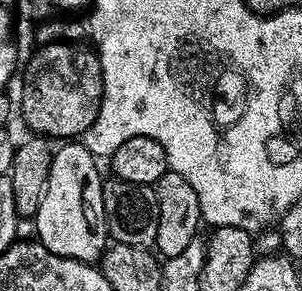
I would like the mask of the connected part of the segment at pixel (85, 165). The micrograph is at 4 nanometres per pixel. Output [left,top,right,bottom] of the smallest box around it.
[33,140,109,264]

